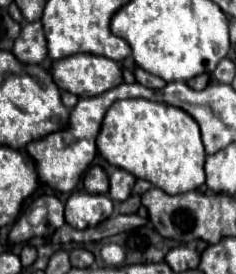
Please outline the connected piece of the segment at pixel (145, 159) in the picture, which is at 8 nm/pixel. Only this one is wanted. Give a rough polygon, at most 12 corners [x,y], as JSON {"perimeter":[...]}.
{"perimeter":[[115,101],[97,149],[169,195],[205,183],[199,125],[173,105]]}

